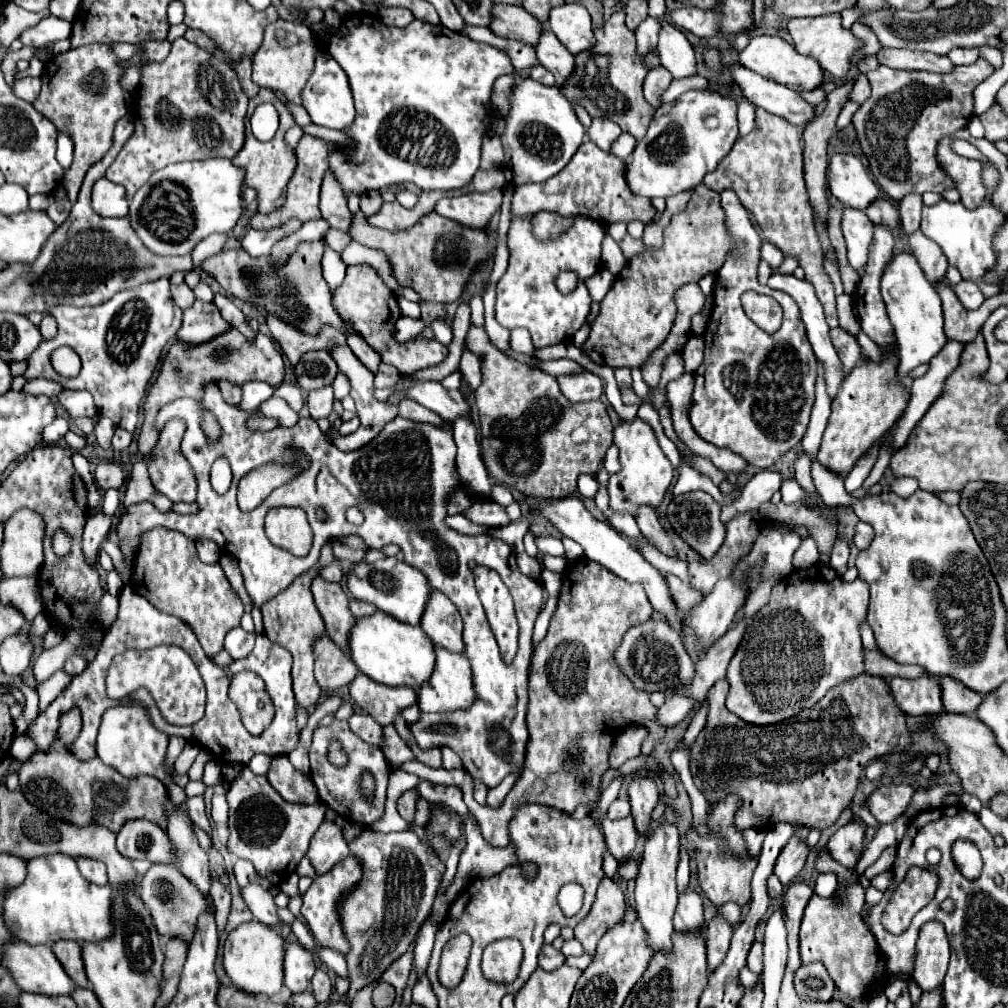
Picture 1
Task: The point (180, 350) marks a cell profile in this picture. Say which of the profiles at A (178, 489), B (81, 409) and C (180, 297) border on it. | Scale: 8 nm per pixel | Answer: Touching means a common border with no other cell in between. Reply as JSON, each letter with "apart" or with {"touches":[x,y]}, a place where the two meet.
{"A":{"touches":[156,442]},"B":"apart","C":"apart"}

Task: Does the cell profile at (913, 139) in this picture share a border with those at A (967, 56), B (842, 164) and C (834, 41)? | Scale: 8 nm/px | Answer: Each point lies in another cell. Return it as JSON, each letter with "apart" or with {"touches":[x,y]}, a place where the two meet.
{"A":{"touches":[965,64]},"B":{"touches":[872,177]},"C":"apart"}

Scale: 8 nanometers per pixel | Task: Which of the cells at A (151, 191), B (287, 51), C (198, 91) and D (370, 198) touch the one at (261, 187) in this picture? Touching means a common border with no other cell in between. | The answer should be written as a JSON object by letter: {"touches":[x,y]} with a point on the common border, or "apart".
{"A":{"touches":[243,171]},"B":{"touches":[267,88]},"C":{"touches":[245,130]},"D":"apart"}

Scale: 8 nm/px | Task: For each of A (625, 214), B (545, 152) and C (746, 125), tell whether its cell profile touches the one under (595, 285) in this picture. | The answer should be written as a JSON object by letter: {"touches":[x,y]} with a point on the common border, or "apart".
{"A":"apart","B":"apart","C":"apart"}

